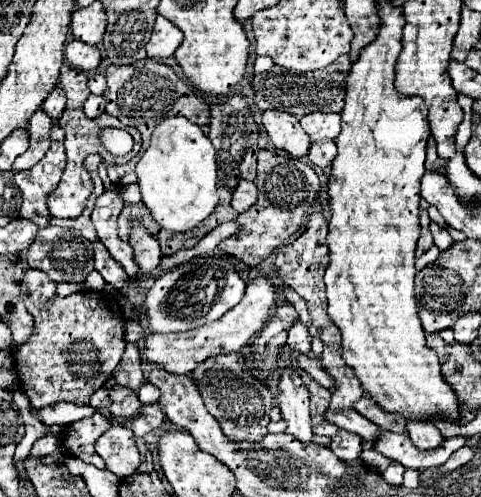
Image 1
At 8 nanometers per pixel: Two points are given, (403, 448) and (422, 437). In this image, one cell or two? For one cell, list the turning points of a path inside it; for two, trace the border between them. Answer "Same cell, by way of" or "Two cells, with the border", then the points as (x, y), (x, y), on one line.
Two cells, with the border (406, 433), (408, 433), (409, 438), (413, 441), (413, 444), (417, 448), (426, 451), (433, 448), (438, 448), (438, 445), (441, 445), (444, 439)

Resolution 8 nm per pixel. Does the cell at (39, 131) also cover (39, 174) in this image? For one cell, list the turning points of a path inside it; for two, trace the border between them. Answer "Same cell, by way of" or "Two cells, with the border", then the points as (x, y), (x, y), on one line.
Two cells, with the border (14, 171), (30, 170), (45, 157), (50, 148), (50, 131), (56, 123)

